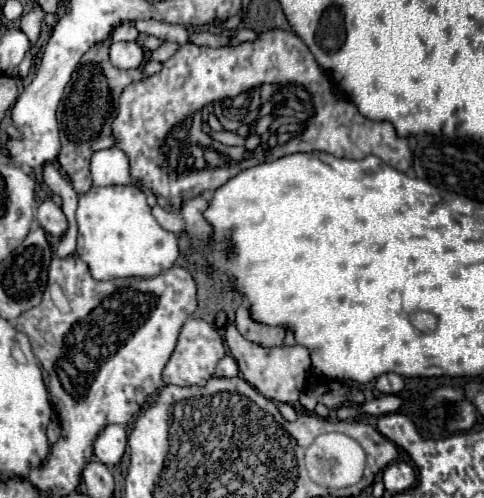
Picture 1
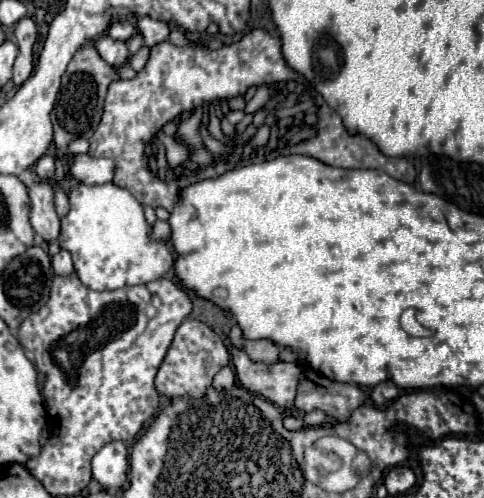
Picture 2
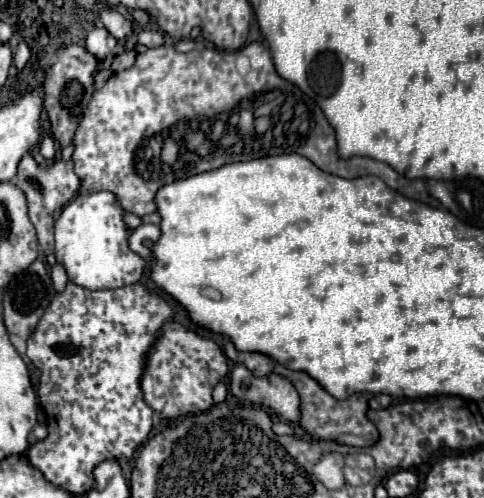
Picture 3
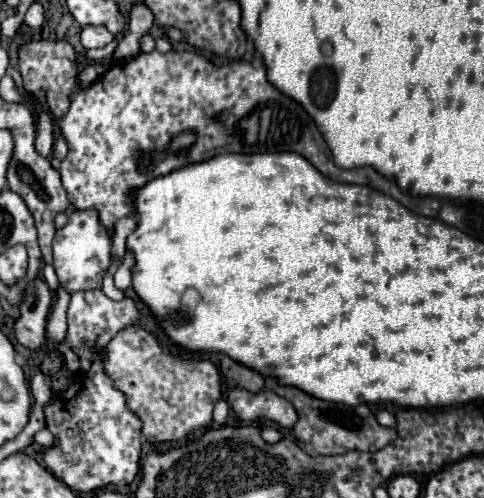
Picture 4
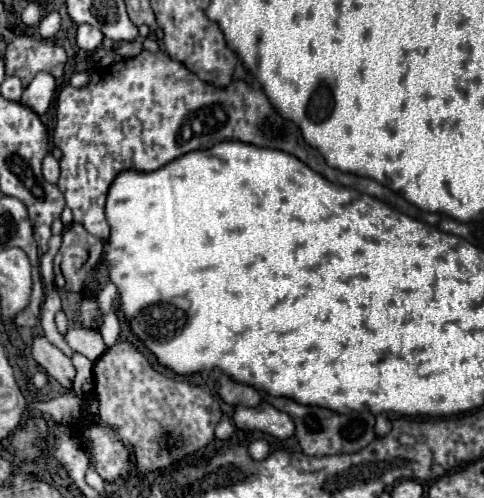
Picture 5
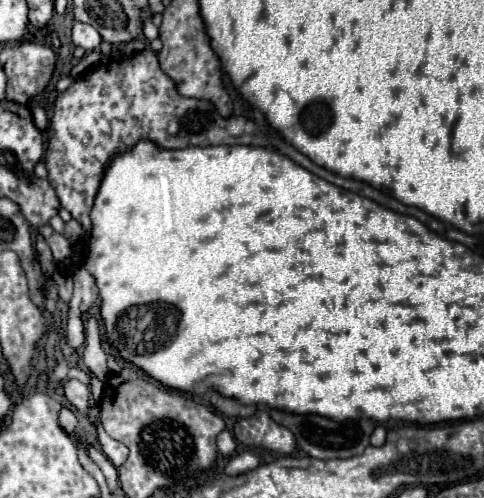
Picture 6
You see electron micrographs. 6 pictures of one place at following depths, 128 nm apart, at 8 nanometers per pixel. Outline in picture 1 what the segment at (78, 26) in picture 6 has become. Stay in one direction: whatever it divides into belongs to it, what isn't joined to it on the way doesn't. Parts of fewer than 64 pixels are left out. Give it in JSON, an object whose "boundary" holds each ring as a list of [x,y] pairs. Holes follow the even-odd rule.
{"boundary":[[[114,42],[110,46],[110,60],[116,64],[116,68],[142,68],[144,48],[138,42]]]}

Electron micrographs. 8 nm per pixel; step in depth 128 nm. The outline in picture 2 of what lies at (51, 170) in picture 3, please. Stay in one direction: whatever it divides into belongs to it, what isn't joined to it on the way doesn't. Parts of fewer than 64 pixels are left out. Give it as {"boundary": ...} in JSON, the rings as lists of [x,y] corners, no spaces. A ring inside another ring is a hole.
{"boundary":[[[78,154],[72,158],[70,172],[76,180],[84,184],[108,184],[114,180],[116,162],[112,158],[96,158],[88,154]],[[34,174],[34,186],[30,188],[30,200],[32,200],[32,212],[30,212],[32,228],[46,242],[58,240],[60,218],[54,212],[54,190],[48,182],[40,182],[36,174]]]}

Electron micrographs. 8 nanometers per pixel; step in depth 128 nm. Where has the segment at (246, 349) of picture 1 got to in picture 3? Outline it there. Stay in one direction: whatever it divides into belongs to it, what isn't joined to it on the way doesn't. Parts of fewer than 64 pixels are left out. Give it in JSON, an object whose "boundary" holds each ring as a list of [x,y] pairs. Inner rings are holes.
{"boundary":[[[236,364],[230,374],[230,392],[240,400],[272,408],[278,416],[286,418],[288,422],[300,420],[298,392],[294,384],[280,374],[270,372],[268,376],[258,378],[244,364]]]}

